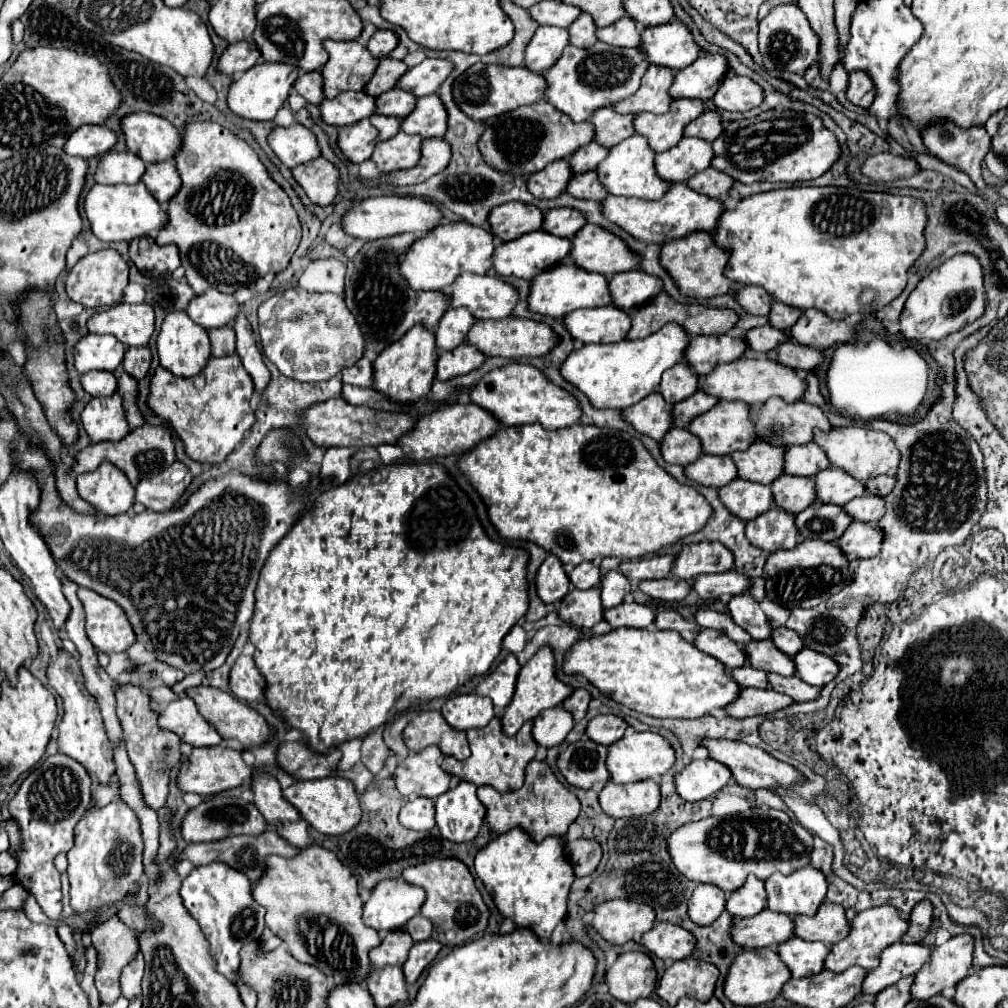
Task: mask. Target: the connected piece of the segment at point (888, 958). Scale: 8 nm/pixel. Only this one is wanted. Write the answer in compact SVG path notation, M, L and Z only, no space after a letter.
M896 941L880 955L880 965L864 979L862 993L878 993L902 977L916 975L930 959L932 945L926 943L902 943Z

